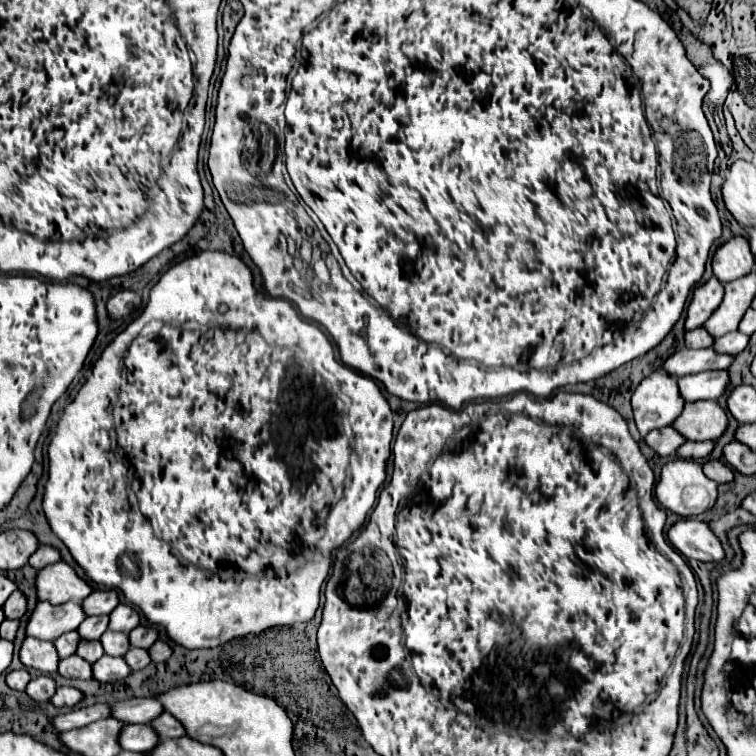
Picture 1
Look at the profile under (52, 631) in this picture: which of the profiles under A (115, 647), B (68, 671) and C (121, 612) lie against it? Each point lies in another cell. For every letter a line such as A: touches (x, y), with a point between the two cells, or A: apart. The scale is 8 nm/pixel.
A: apart
B: apart
C: apart

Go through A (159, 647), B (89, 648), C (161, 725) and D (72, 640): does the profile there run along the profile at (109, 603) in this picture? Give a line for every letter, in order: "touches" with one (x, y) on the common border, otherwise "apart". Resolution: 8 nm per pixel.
A: apart
B: apart
C: apart
D: apart

